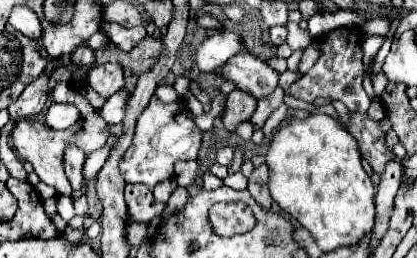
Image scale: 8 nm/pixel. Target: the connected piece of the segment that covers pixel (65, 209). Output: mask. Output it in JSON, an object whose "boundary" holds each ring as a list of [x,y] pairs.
{"boundary":[[[60,195],[56,197],[56,201],[57,213],[60,213],[60,217],[62,217],[64,221],[70,221],[70,219],[76,215],[70,197]]]}

